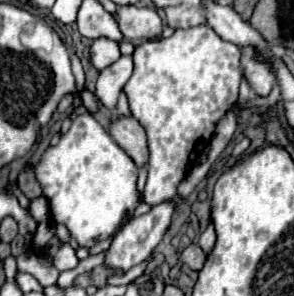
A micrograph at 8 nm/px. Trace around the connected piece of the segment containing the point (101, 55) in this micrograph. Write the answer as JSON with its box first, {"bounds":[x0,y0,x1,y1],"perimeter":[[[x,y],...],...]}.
{"bounds":[91,39,117,69],"perimeter":[[[95,39],[91,45],[91,65],[95,69],[105,69],[117,59],[117,43],[113,39]]]}

